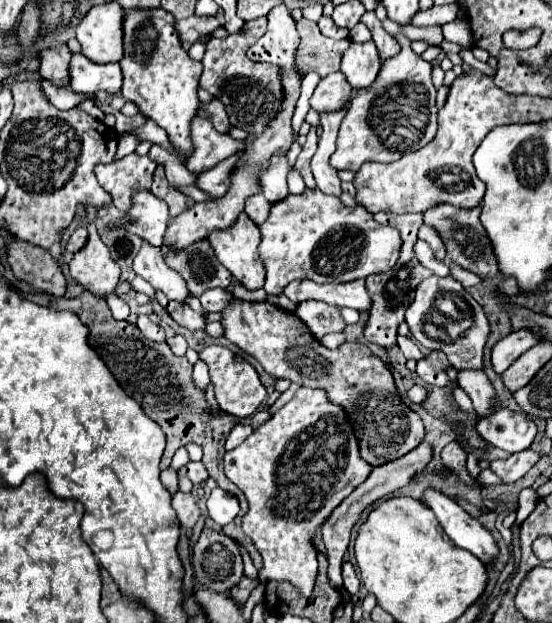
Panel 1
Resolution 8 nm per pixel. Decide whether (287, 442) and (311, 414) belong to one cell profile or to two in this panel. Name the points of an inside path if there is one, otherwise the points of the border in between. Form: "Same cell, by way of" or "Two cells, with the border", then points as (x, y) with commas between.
Same cell, by way of (297, 427)

